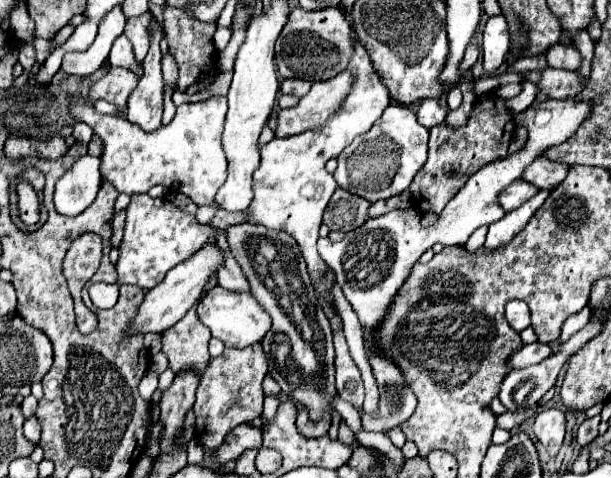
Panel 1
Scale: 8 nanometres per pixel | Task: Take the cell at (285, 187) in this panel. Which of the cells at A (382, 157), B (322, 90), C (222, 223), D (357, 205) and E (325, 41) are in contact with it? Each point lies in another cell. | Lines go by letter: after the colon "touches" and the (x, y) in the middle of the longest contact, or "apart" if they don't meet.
A: touches (365, 131)
B: touches (328, 116)
C: touches (249, 215)
D: touches (328, 204)
E: touches (353, 49)

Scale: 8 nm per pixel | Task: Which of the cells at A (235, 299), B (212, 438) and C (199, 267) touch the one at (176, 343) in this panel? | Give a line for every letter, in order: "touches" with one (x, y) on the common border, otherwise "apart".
A: touches (203, 323)
B: touches (207, 365)
C: touches (178, 320)

